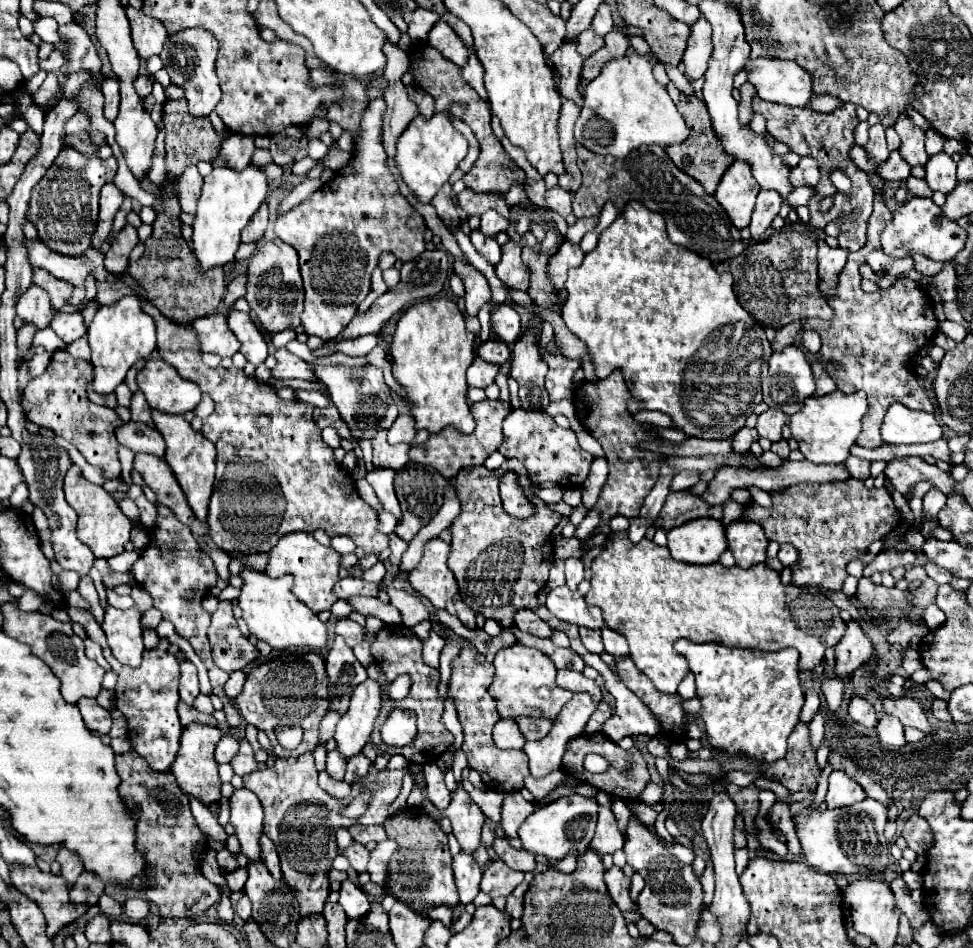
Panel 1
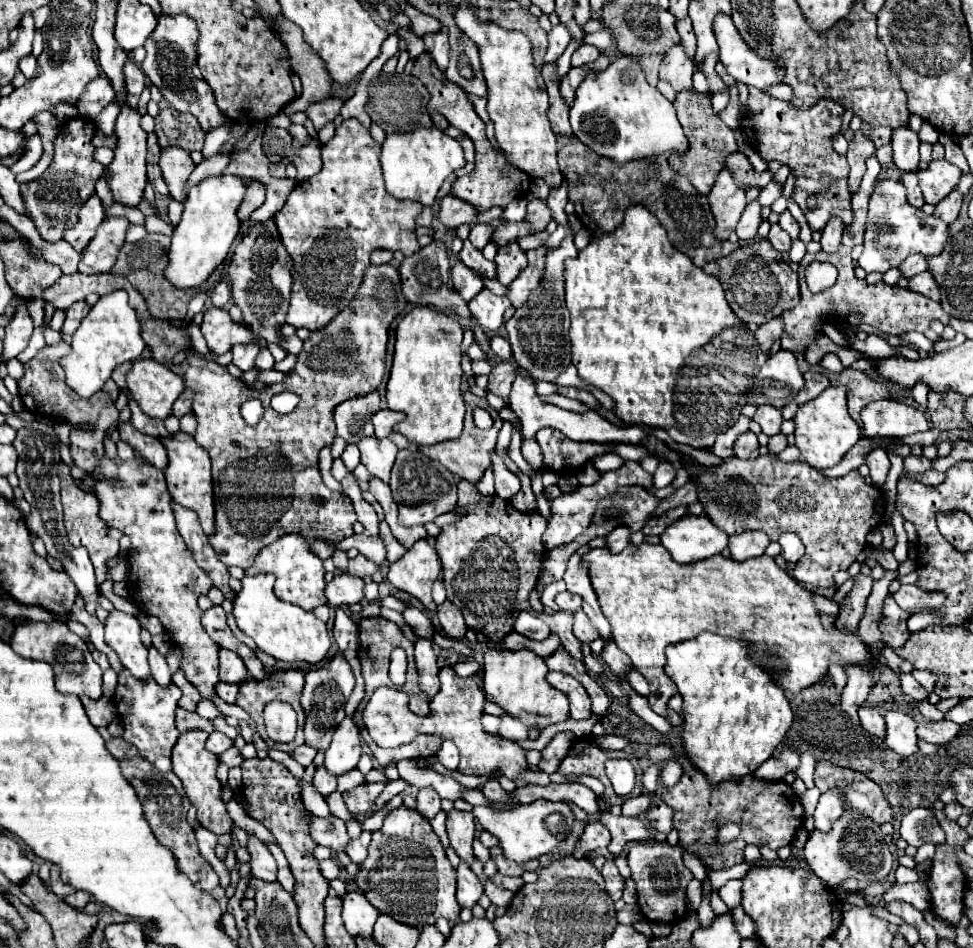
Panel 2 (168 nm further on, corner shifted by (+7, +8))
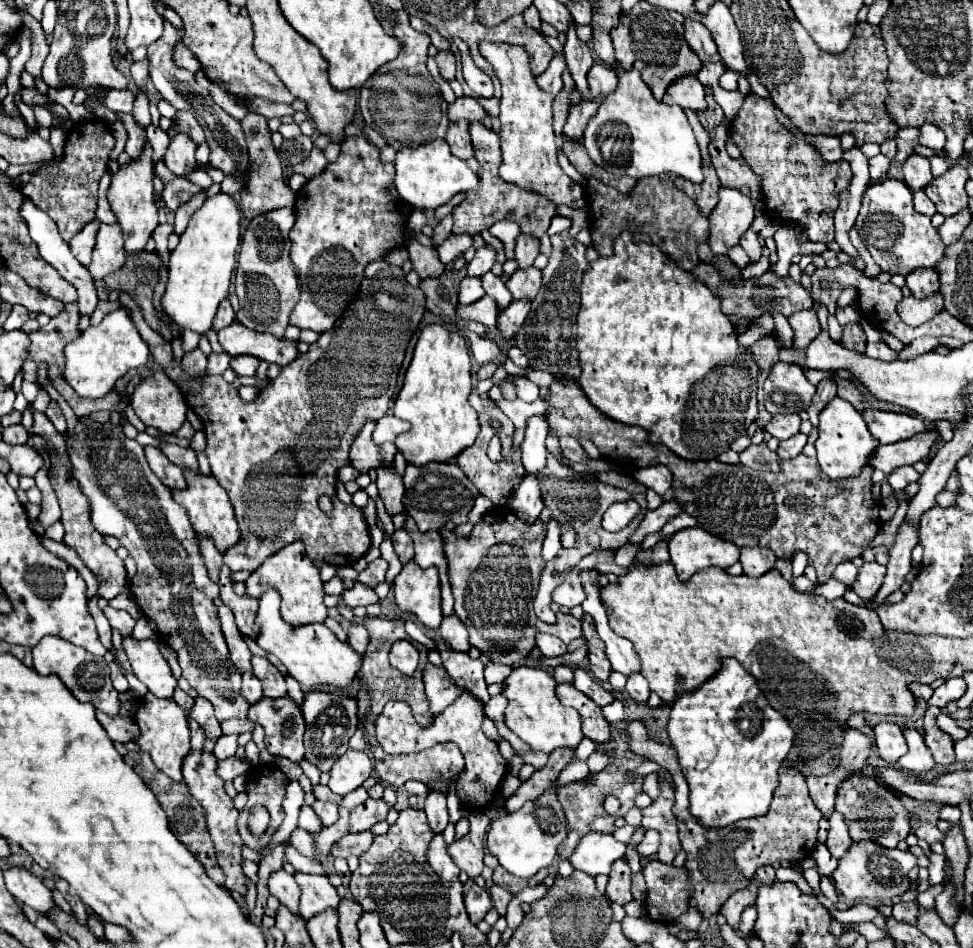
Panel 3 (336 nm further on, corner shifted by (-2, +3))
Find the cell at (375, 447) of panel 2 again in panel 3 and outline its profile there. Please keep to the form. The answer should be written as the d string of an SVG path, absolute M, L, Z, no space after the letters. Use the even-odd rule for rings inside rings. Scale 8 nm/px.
M378 466L376 468L376 484L382 502L386 504L388 514L400 514L404 510L402 506L402 494L404 494L404 484L402 476L392 468L392 466Z

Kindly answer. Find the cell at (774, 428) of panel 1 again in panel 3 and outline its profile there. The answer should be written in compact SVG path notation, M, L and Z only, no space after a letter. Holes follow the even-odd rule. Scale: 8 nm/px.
M776 414L770 418L770 422L766 424L766 432L770 432L774 438L778 440L788 440L790 436L794 436L800 428L800 418L798 414Z

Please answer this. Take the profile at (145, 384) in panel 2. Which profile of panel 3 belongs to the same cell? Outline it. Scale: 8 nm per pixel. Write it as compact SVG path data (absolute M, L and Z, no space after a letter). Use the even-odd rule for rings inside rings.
M154 372L140 380L130 402L138 418L162 434L176 432L184 424L188 412L182 392L164 372Z

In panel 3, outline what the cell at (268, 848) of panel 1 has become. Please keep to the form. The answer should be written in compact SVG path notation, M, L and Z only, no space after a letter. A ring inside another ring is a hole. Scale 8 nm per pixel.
M296 872L294 874L296 884L302 890L300 896L300 916L304 920L310 920L314 914L326 910L328 906L336 908L340 898L336 888L328 882L326 876L312 876L312 874L302 874Z

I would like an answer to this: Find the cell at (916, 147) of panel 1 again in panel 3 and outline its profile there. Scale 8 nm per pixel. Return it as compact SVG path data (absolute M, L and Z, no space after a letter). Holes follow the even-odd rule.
M910 154L902 166L902 172L904 172L904 182L910 186L910 190L926 188L932 178L930 160L920 154Z

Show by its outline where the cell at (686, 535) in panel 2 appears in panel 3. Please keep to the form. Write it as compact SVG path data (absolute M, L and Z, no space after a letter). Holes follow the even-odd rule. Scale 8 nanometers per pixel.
M684 528L670 538L670 560L680 580L688 580L698 570L720 566L728 568L738 562L740 548L734 542L708 534L702 528Z

